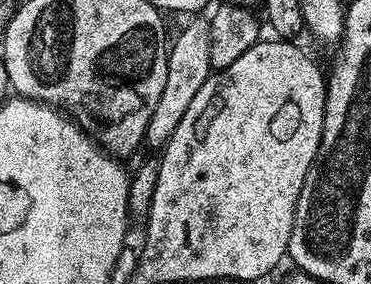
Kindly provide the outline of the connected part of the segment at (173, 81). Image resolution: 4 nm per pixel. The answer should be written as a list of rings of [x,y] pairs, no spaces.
[[[194,17],[190,24],[179,33],[173,36],[169,44],[166,56],[168,57],[168,78],[164,80],[164,93],[160,93],[160,101],[156,101],[156,109],[152,109],[152,121],[148,121],[148,129],[144,140],[148,148],[155,147],[161,149],[176,133],[176,125],[180,125],[180,117],[188,110],[188,105],[192,105],[192,100],[196,93],[200,93],[200,85],[208,81],[212,74],[210,62],[212,61],[211,49],[212,37],[210,36],[210,25],[205,18]]]

